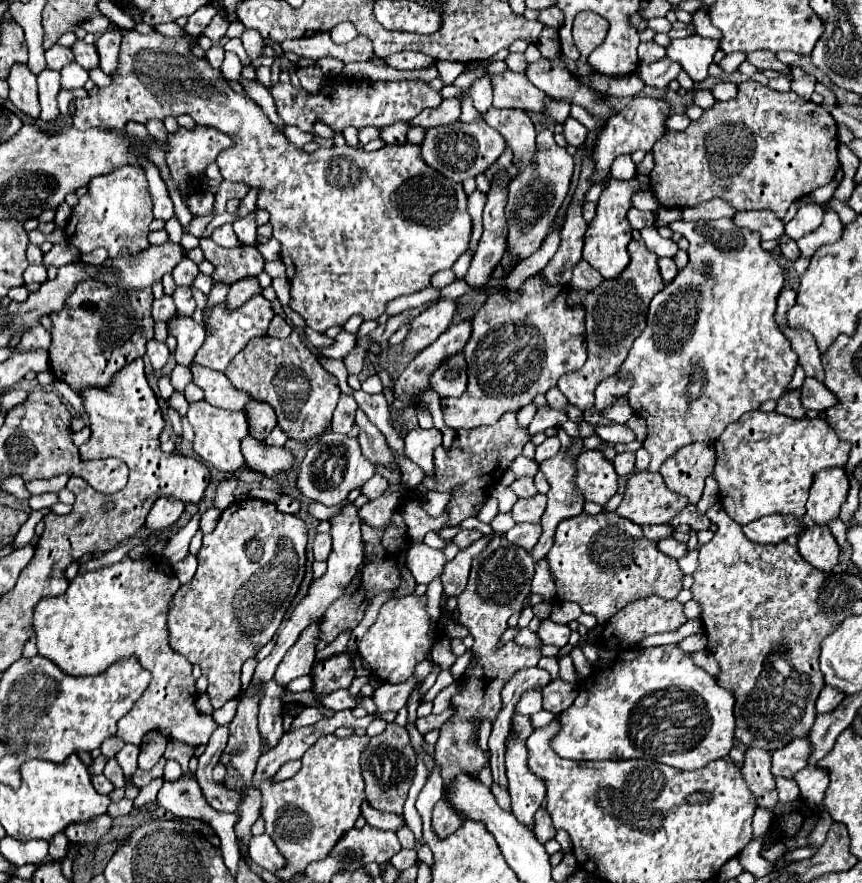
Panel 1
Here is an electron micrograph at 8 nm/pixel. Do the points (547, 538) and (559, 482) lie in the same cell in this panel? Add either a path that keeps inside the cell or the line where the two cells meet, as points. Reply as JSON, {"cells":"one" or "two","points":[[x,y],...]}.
{"cells":"one","points":[[551,502]]}

